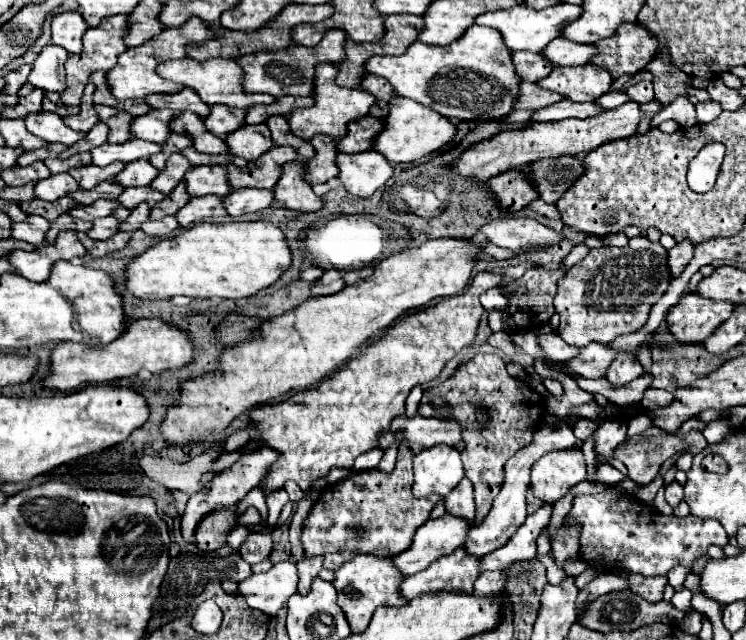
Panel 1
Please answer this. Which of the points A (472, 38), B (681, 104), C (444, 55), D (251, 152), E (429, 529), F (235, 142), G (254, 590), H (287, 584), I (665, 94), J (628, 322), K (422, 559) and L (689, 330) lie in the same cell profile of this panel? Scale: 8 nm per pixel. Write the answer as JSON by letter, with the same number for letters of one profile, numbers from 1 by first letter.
{"A":1,"B":2,"C":1,"D":3,"E":4,"F":3,"G":5,"H":5,"I":6,"J":7,"K":4,"L":8}

